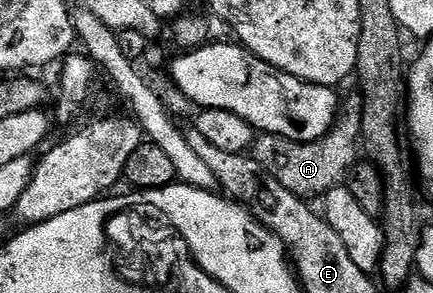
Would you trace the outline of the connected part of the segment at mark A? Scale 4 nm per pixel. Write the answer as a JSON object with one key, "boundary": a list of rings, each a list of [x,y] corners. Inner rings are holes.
{"boundary":[[[353,95],[346,105],[344,102],[337,120],[333,122],[332,129],[325,137],[321,137],[318,141],[292,141],[274,133],[261,133],[251,146],[251,156],[257,160],[259,167],[263,167],[263,171],[270,173],[275,179],[279,179],[279,183],[283,183],[283,187],[287,187],[287,191],[306,199],[314,199],[313,197],[321,199],[332,188],[340,186],[348,178],[349,170],[358,164],[360,144],[361,99],[360,96]]]}

